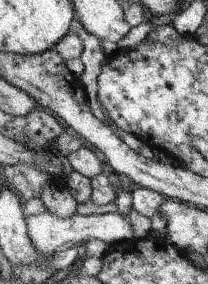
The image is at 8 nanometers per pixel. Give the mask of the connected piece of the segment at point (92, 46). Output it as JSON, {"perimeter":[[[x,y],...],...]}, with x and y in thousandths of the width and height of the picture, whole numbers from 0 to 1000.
{"perimeter":[[[404,102],[380,106],[370,130],[389,141],[399,169],[375,197],[394,215],[399,250],[375,271],[394,292],[433,394],[510,440],[510,415],[481,384],[486,366],[462,345],[466,268],[510,201],[495,187],[486,141],[423,120]]]}

